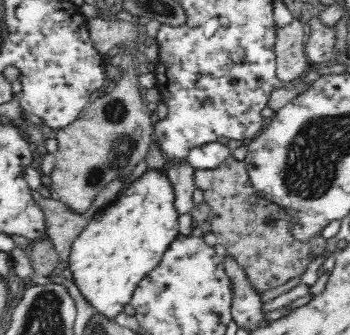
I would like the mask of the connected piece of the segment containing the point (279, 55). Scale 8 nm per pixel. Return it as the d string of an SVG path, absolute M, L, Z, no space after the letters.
M295 18L288 26L278 27L274 49L275 71L279 81L289 84L311 65L305 53L303 30L302 24Z

